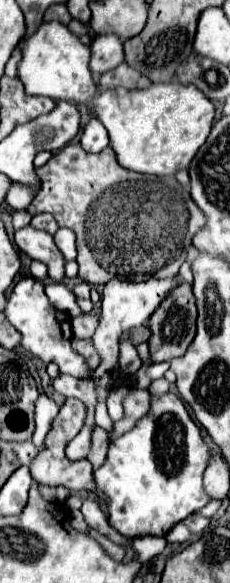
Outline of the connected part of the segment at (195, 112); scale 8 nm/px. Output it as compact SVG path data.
M42 22L34 34L22 36L16 48L22 52L22 60L18 62L18 78L22 78L26 94L50 96L54 100L68 100L74 102L76 106L86 104L88 110L92 110L92 114L100 118L100 122L104 124L109 134L109 145L116 152L118 162L128 170L152 176L174 176L176 170L188 168L198 148L206 142L210 134L214 122L214 106L196 86L182 86L180 82L168 82L168 84L152 84L146 90L130 92L126 88L114 88L102 92L88 68L90 62L88 46L84 46L78 38L74 38L74 34L70 34L70 30L60 22Z

